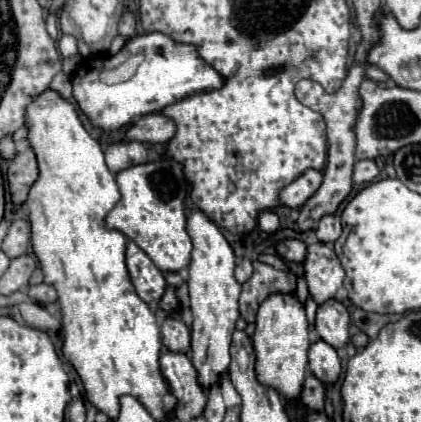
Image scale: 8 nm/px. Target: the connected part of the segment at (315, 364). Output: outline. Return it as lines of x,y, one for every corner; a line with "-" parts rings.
315,341
309,347
309,371
323,383
331,385
339,379
341,373
341,363
337,357
337,351
327,345
325,341

